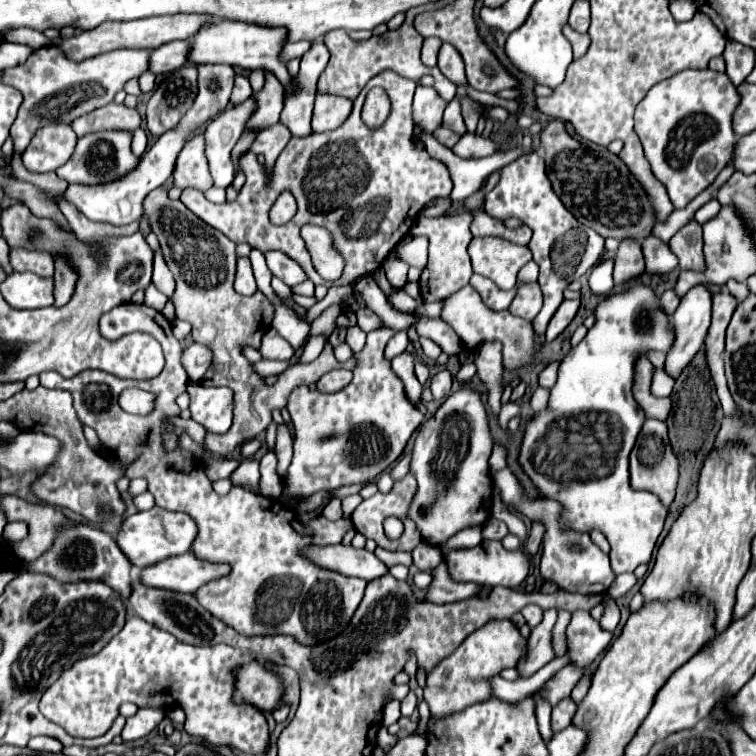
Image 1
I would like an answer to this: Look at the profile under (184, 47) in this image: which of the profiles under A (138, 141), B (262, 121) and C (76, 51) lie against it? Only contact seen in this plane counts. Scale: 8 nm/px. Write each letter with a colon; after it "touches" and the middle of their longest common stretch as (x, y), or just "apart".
A: apart
B: apart
C: touches (170, 41)

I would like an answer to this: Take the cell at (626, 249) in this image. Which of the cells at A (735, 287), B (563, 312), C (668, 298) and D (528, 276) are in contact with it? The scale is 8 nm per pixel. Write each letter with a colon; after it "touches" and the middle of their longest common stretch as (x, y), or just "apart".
A: apart
B: apart
C: apart
D: apart

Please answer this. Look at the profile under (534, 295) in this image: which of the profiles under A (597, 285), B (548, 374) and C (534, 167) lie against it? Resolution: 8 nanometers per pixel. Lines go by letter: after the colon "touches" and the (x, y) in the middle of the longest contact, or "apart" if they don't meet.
A: apart
B: apart
C: touches (542, 301)

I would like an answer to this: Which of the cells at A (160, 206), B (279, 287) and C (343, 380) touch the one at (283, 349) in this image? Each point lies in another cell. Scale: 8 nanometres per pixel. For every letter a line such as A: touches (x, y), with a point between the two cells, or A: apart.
A: touches (262, 337)
B: apart
C: apart

